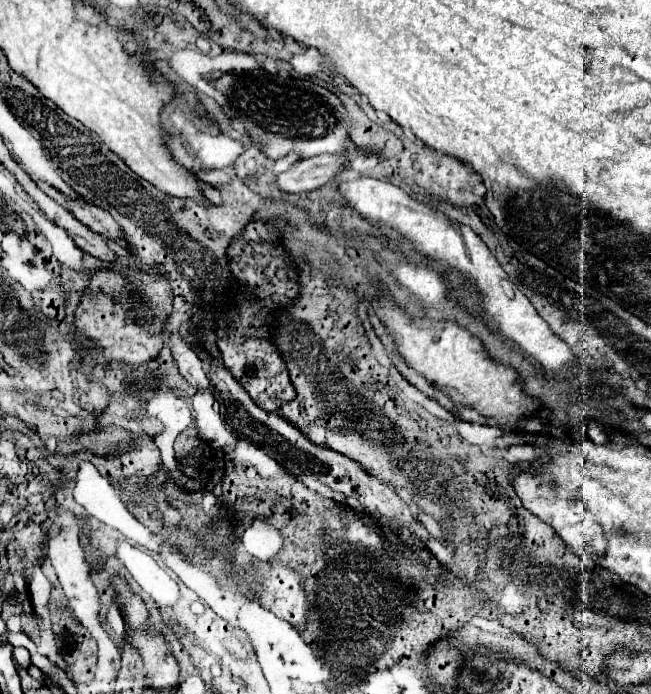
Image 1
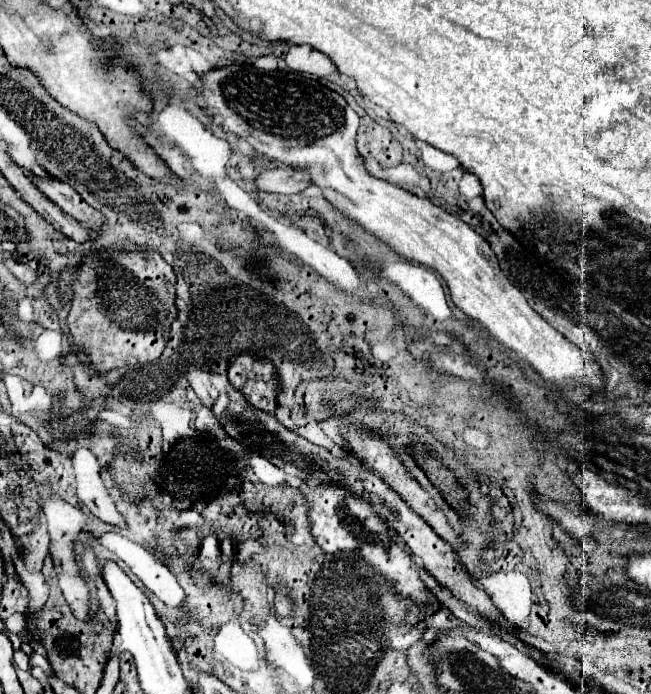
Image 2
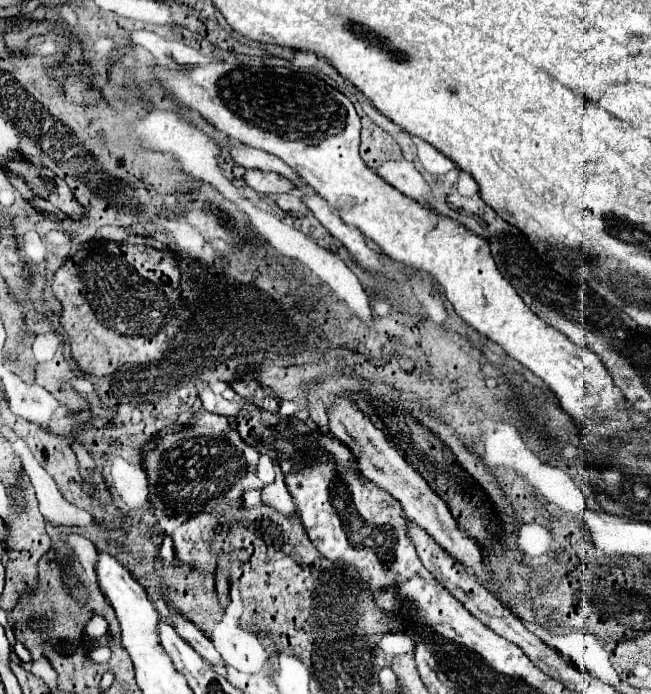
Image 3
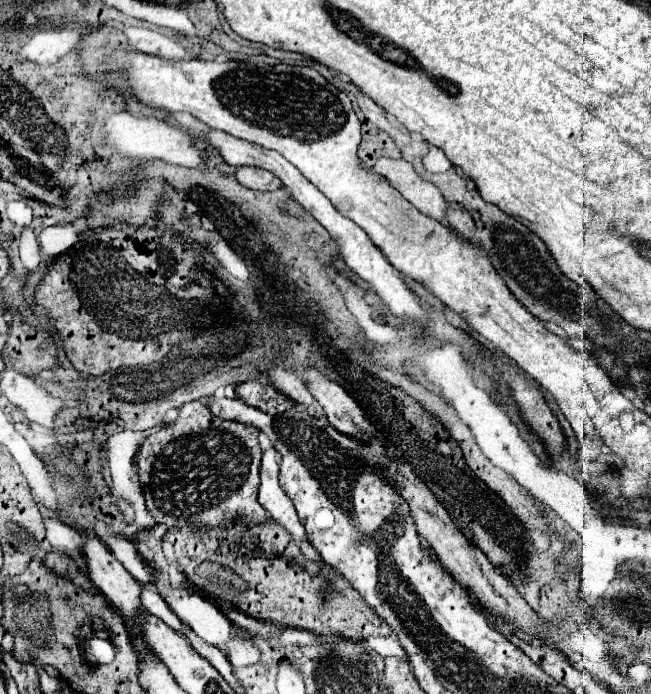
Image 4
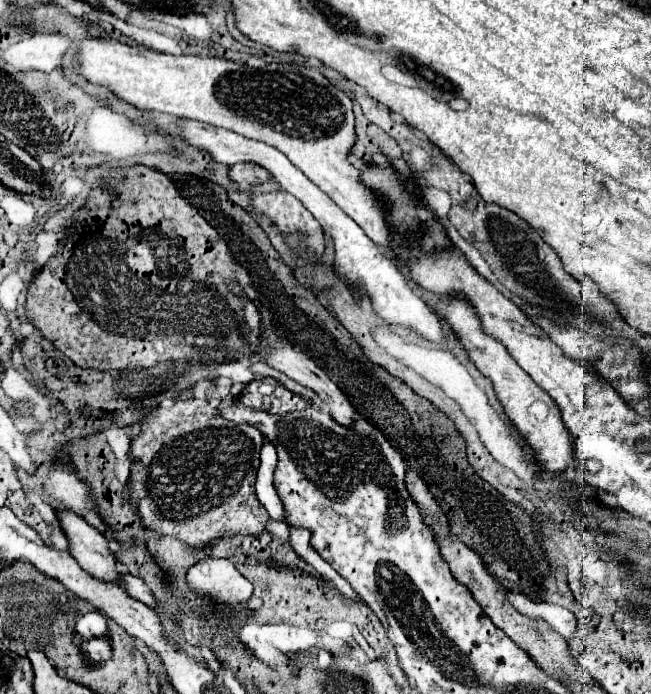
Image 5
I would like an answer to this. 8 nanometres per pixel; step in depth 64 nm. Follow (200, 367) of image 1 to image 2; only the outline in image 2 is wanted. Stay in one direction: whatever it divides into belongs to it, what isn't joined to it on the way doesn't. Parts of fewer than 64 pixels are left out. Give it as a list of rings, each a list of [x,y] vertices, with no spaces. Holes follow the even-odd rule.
[[[190,366],[188,368],[188,380],[190,380],[190,386],[194,388],[196,396],[204,402],[204,406],[212,408],[214,406],[214,396],[212,396],[212,386],[210,386],[210,378],[204,370],[196,368],[196,366]]]

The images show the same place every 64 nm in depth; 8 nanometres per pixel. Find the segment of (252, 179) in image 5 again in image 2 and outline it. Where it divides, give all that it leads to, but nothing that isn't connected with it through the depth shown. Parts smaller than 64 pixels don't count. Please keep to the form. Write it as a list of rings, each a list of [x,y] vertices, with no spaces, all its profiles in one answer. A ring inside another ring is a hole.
[[[276,168],[264,170],[254,178],[254,184],[262,192],[278,192],[278,194],[296,194],[308,188],[308,176],[304,172],[296,172],[296,168]]]

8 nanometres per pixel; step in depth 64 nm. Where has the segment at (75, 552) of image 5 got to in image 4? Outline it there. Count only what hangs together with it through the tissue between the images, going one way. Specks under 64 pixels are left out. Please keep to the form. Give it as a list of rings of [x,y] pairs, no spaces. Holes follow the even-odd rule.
[[[74,526],[76,532],[80,534],[82,542],[84,542],[84,568],[86,574],[90,576],[90,580],[110,598],[110,602],[114,602],[118,606],[118,610],[122,612],[122,616],[134,616],[138,612],[138,608],[142,608],[140,604],[140,586],[138,582],[128,574],[128,570],[114,558],[114,554],[108,550],[108,546],[92,532],[86,532],[82,526]]]

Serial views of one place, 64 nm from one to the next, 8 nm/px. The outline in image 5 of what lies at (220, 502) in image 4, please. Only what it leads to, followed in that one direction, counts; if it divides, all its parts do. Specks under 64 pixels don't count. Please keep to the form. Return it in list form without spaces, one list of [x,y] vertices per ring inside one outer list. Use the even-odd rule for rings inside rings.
[[[178,400],[170,408],[158,408],[152,418],[142,424],[140,434],[130,442],[130,504],[142,526],[160,532],[162,536],[178,538],[188,546],[204,546],[238,534],[260,534],[270,518],[254,492],[262,442],[264,436],[258,428],[228,422],[208,400]]]

